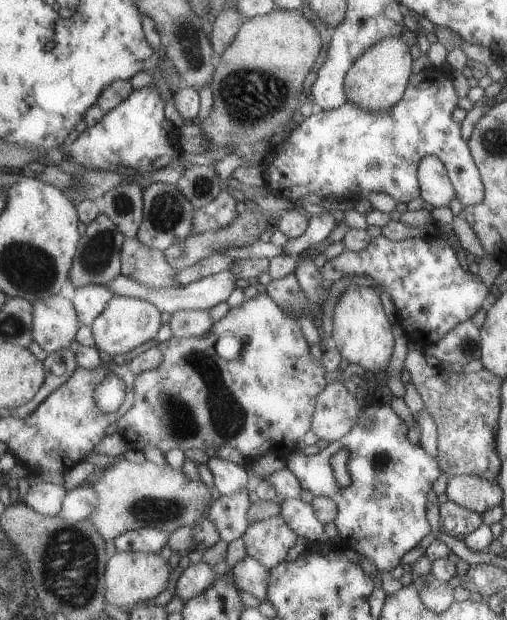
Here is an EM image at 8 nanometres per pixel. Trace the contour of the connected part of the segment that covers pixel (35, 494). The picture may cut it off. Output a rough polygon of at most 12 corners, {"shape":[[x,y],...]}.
{"shape":[[45,480],[31,486],[24,502],[56,517],[68,493]]}

